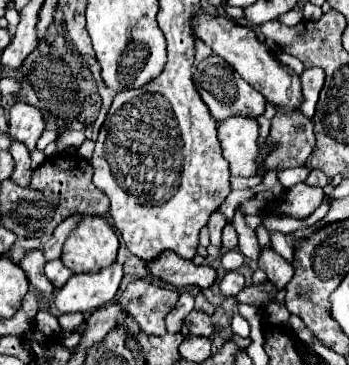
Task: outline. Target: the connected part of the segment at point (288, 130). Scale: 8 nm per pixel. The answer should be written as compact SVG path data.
M299 110L287 114L277 112L271 120L271 134L267 144L271 144L273 150L265 158L265 168L279 164L291 168L295 164L303 164L315 146L313 122Z

